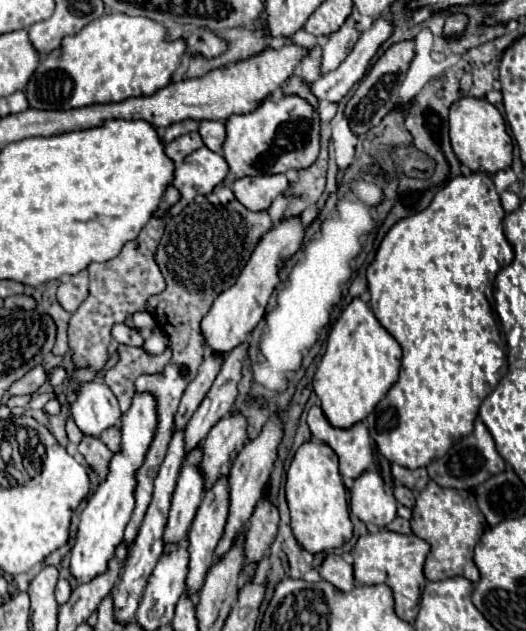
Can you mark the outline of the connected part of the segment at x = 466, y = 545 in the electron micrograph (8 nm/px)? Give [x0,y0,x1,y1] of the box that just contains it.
[410,480,486,582]

